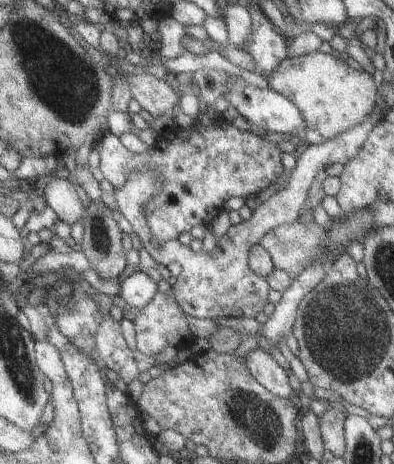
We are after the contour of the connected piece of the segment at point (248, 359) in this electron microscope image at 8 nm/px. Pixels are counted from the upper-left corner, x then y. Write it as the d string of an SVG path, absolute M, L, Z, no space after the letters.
M258 347L244 355L245 368L265 390L279 398L291 398L293 390L289 387L285 370L265 350Z

